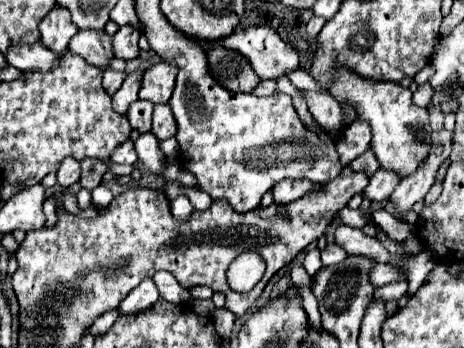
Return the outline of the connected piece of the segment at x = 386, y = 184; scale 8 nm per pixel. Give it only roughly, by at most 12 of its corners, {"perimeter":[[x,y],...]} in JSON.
{"perimeter":[[380,168],[364,194],[382,204],[394,192],[400,176]]}

